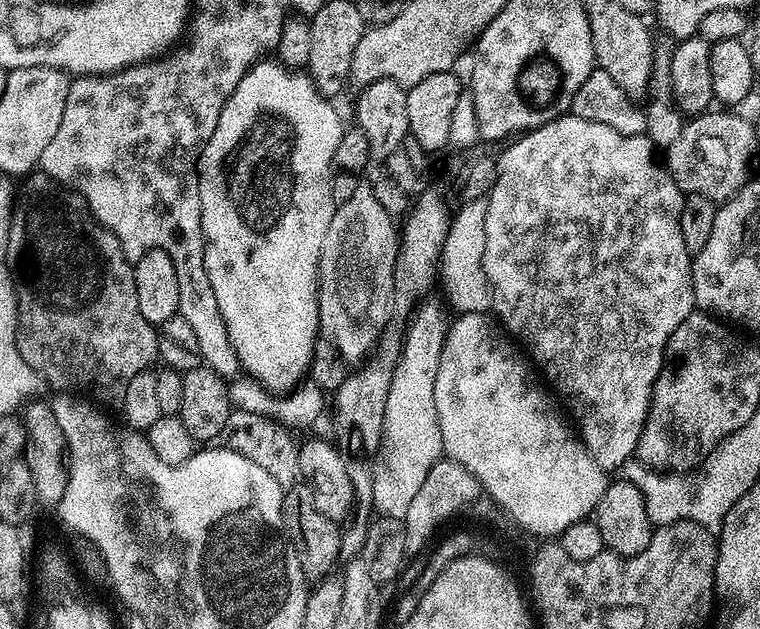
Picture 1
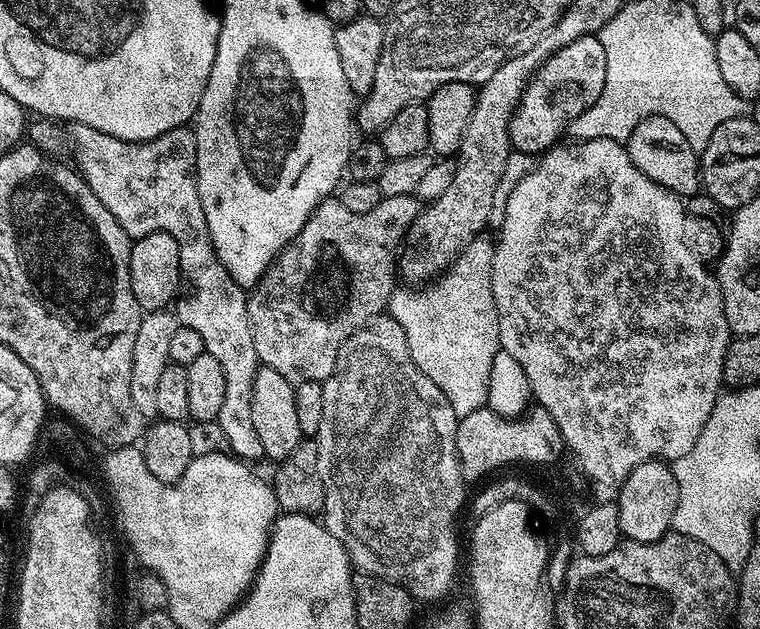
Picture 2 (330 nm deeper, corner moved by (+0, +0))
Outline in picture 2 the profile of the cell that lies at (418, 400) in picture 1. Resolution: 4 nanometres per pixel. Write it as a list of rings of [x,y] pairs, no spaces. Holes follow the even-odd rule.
[[[491,235],[475,236],[459,258],[435,280],[423,286],[397,287],[388,299],[387,311],[398,322],[398,326],[402,326],[418,370],[422,370],[422,374],[426,374],[426,378],[430,378],[430,382],[434,382],[434,386],[446,394],[446,402],[454,406],[454,414],[458,418],[487,405],[490,366],[502,350],[498,338],[498,314],[494,310],[494,294],[490,290],[490,270],[495,249]]]

